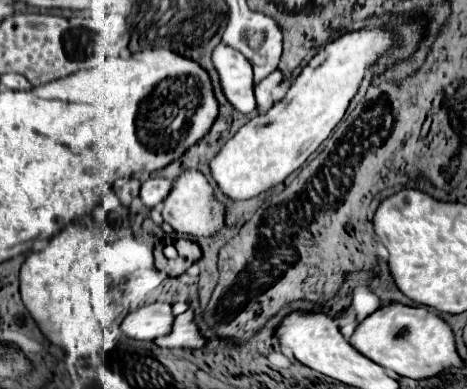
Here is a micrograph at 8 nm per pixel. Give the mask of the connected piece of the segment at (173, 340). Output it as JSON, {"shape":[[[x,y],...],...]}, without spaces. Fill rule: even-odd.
{"shape":[[[186,310],[174,320],[172,332],[154,342],[166,348],[204,348],[210,340],[206,340],[206,336],[198,332],[198,324],[194,322],[194,310]]]}

